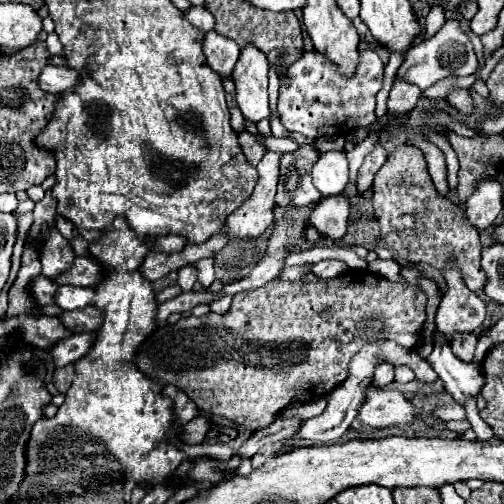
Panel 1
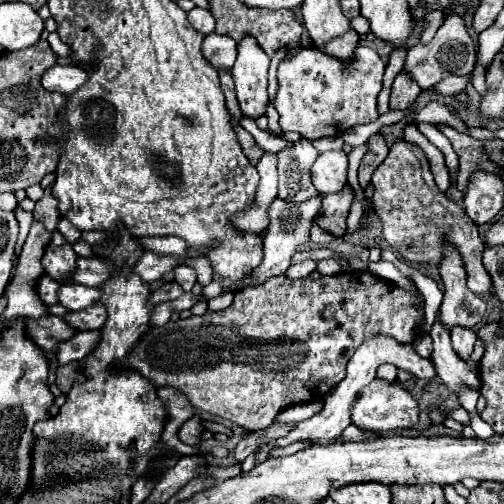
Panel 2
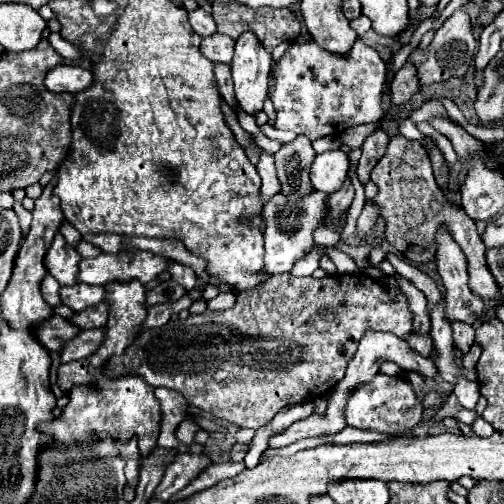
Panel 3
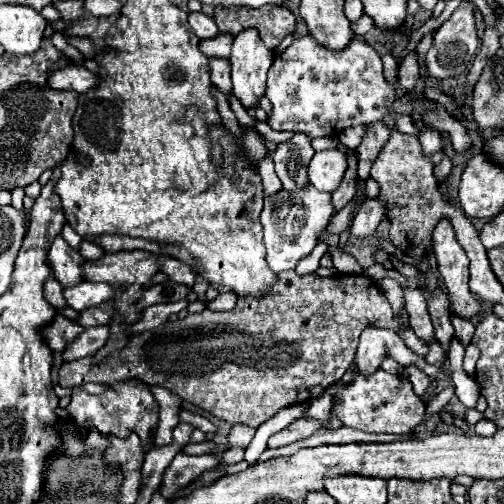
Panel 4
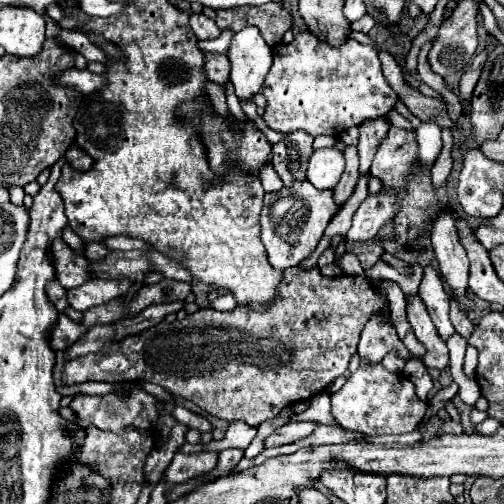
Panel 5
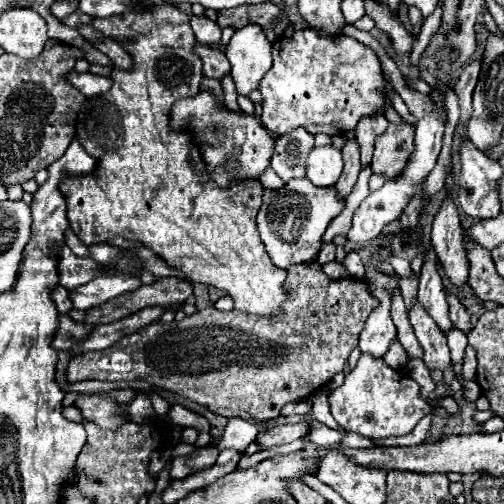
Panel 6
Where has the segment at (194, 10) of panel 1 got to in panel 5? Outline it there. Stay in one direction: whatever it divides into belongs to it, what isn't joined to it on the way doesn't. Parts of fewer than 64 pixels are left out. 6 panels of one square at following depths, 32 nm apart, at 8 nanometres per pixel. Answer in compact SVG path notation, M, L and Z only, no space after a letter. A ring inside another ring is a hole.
M192 14L190 26L192 26L198 40L214 40L220 36L220 28L216 26L216 22L204 14Z

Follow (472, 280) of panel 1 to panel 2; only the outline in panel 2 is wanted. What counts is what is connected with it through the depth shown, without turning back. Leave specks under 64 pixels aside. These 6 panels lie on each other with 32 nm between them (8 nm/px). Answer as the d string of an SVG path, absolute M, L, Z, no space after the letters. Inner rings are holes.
M398 140L390 146L386 160L374 170L372 184L376 188L372 196L372 206L384 224L384 240L398 252L398 256L406 262L416 264L434 264L438 266L442 256L442 238L446 236L456 244L460 254L464 256L464 266L468 274L468 288L478 296L488 296L492 292L492 278L484 270L482 252L484 242L480 238L478 226L468 220L464 208L446 198L444 192L438 190L434 176L430 172L430 162L424 150L406 140Z

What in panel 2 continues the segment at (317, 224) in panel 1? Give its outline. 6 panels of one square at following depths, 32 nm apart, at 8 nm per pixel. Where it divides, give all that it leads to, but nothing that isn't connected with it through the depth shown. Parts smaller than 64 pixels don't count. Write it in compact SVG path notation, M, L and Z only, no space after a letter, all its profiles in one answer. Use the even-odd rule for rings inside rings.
M346 184L340 192L326 196L320 216L316 218L316 224L336 236L342 236L346 230L346 216L348 216L352 198L354 198L354 190L350 184Z

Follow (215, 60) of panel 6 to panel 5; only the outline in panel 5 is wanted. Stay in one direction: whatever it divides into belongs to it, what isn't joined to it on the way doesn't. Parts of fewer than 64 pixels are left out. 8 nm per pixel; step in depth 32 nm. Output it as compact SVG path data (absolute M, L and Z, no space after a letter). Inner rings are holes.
M202 52L204 62L206 62L206 76L218 84L228 82L228 72L230 72L230 62L224 54L212 54L212 52Z

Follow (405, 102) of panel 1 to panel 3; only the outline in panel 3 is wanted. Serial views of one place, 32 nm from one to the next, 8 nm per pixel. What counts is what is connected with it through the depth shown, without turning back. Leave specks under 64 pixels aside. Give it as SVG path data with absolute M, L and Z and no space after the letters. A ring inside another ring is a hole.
M406 60L406 64L396 72L392 80L392 106L404 104L410 100L410 96L418 88L418 76L416 76L416 66Z

